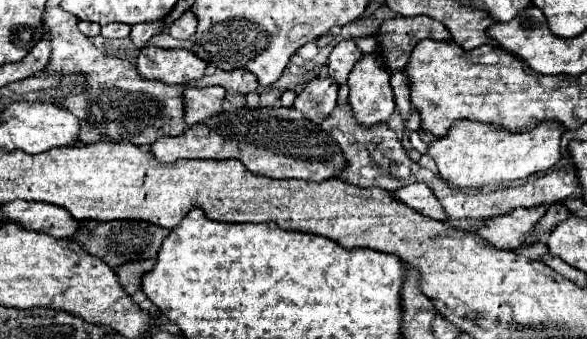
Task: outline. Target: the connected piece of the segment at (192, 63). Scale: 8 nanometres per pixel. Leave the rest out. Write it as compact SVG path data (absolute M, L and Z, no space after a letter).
M143 47L137 57L137 69L145 79L161 83L187 85L203 77L207 63L187 49Z

